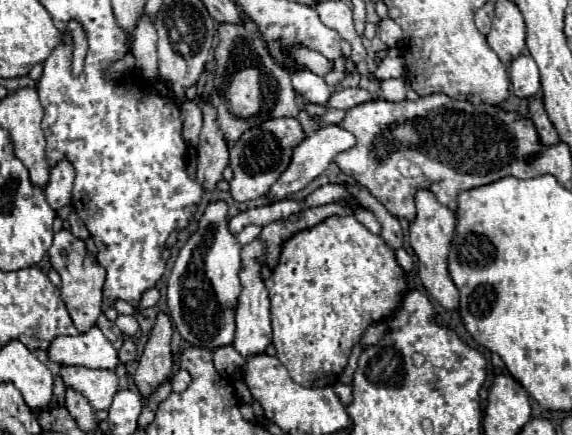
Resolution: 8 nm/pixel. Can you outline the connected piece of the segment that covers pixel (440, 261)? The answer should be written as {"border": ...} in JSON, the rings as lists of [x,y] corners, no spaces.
{"border":[[[419,188],[415,194],[415,206],[417,206],[417,216],[409,226],[409,244],[413,248],[413,252],[419,258],[419,276],[421,282],[425,284],[427,292],[445,308],[449,310],[457,310],[457,302],[459,302],[459,292],[455,288],[455,284],[451,284],[451,278],[447,276],[447,248],[451,246],[451,236],[453,236],[453,228],[455,228],[455,214],[443,206],[435,194],[427,188]]]}

